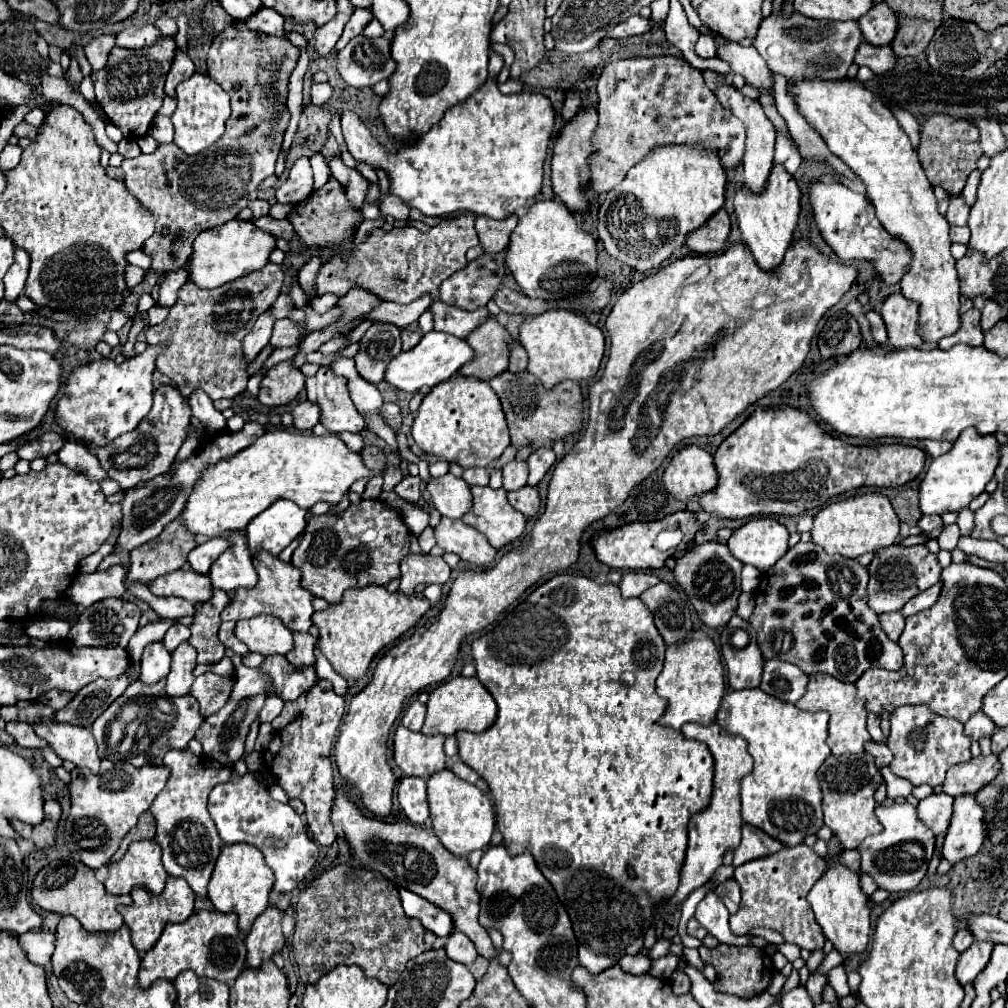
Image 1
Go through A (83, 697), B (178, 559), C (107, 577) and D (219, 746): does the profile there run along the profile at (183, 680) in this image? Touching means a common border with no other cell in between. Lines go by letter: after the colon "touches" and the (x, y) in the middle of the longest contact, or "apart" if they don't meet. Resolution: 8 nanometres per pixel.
A: apart
B: apart
C: apart
D: apart

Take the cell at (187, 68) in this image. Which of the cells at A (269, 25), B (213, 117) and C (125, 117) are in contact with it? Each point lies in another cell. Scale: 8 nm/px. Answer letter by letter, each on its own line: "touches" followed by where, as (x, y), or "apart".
A: apart
B: touches (182, 82)
C: touches (169, 70)

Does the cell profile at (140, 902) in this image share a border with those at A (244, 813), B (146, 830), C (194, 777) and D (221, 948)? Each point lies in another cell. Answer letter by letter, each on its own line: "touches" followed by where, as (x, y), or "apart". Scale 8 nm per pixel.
A: apart
B: apart
C: touches (186, 881)
D: touches (163, 929)

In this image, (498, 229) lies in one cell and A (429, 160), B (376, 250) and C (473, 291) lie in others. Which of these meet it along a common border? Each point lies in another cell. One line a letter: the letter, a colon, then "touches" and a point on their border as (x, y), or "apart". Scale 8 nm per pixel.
A: touches (495, 218)
B: touches (475, 230)
C: touches (497, 251)

